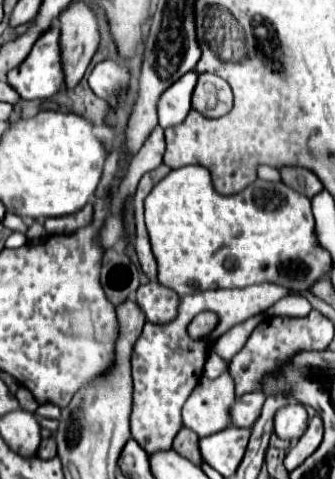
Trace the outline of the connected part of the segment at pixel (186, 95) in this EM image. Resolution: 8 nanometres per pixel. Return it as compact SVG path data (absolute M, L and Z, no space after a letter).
M194 71L180 77L176 83L172 83L158 99L158 125L162 129L174 127L182 123L190 111L190 97L194 91L198 75Z

